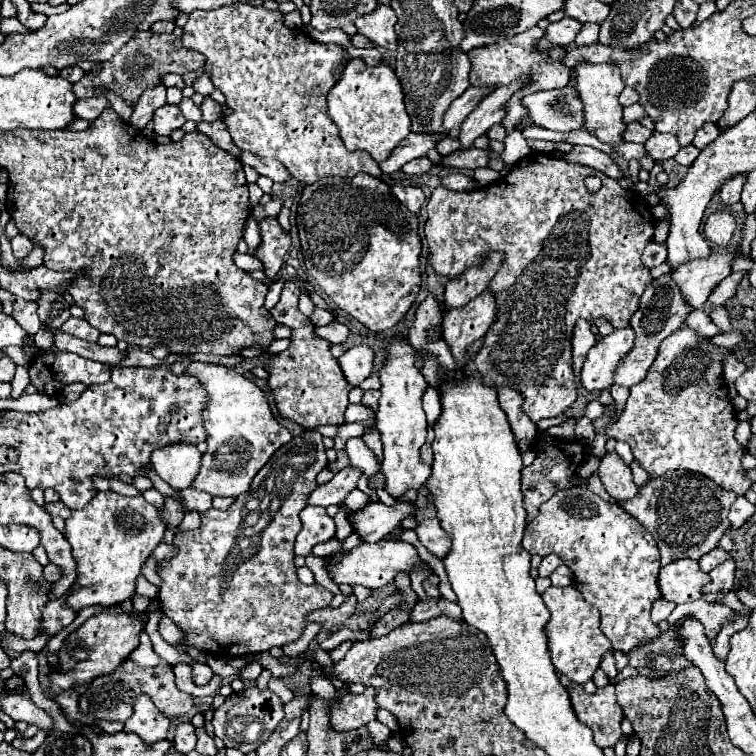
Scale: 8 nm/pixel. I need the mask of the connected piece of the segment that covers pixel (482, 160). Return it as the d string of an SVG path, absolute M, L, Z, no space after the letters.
M466 149L466 151L454 151L452 155L446 155L440 165L444 167L458 167L458 169L478 169L488 167L492 149Z

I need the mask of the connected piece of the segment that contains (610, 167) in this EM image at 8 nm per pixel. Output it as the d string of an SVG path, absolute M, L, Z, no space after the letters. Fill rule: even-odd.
M574 145L568 153L562 155L564 161L568 163L578 163L578 165L588 165L592 169L598 169L602 173L606 173L612 179L620 179L624 177L620 167L614 163L614 159L594 147L586 147L586 145Z

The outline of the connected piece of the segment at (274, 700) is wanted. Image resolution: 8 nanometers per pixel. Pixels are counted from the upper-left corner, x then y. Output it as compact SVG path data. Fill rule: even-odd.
M248 689L242 695L232 695L228 697L216 711L212 717L212 725L214 725L214 735L220 737L224 741L226 747L234 747L240 749L242 753L250 753L254 749L258 749L278 727L278 723L284 717L284 703L280 701L280 697L276 693L272 693L270 689Z

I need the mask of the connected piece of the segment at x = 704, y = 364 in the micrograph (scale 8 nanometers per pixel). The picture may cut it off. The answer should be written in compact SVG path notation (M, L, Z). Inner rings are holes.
M680 327L670 335L670 339L664 339L658 347L658 357L654 359L646 379L634 387L630 387L630 397L624 405L624 409L616 415L616 405L610 403L604 407L604 413L592 421L596 433L604 433L616 441L624 441L632 447L634 461L640 463L640 467L654 479L668 471L686 469L696 471L712 479L718 487L726 491L734 491L738 495L744 495L752 481L742 475L744 467L740 465L740 457L744 449L734 439L736 429L736 413L732 407L732 401L728 399L728 389L722 381L722 357L728 353L728 349L710 345L708 339L698 339L690 327Z

